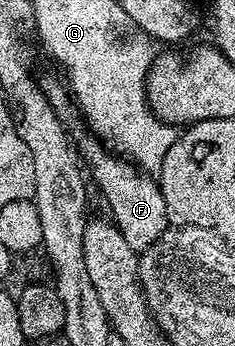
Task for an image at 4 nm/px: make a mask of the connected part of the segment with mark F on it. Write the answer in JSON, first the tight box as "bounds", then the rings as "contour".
{"bounds":[80,135,167,255],"contour":[[[86,135],[82,145],[80,141],[81,160],[88,166],[88,173],[92,181],[92,176],[94,176],[94,181],[98,184],[98,189],[102,192],[107,207],[110,208],[109,216],[120,231],[120,235],[124,235],[124,243],[128,243],[128,247],[132,247],[135,253],[141,255],[148,247],[152,247],[152,243],[156,243],[156,239],[160,239],[160,235],[164,235],[167,231],[164,195],[153,176],[139,171],[133,164],[127,163],[117,156],[109,157],[105,151],[107,152],[93,136]]]}

